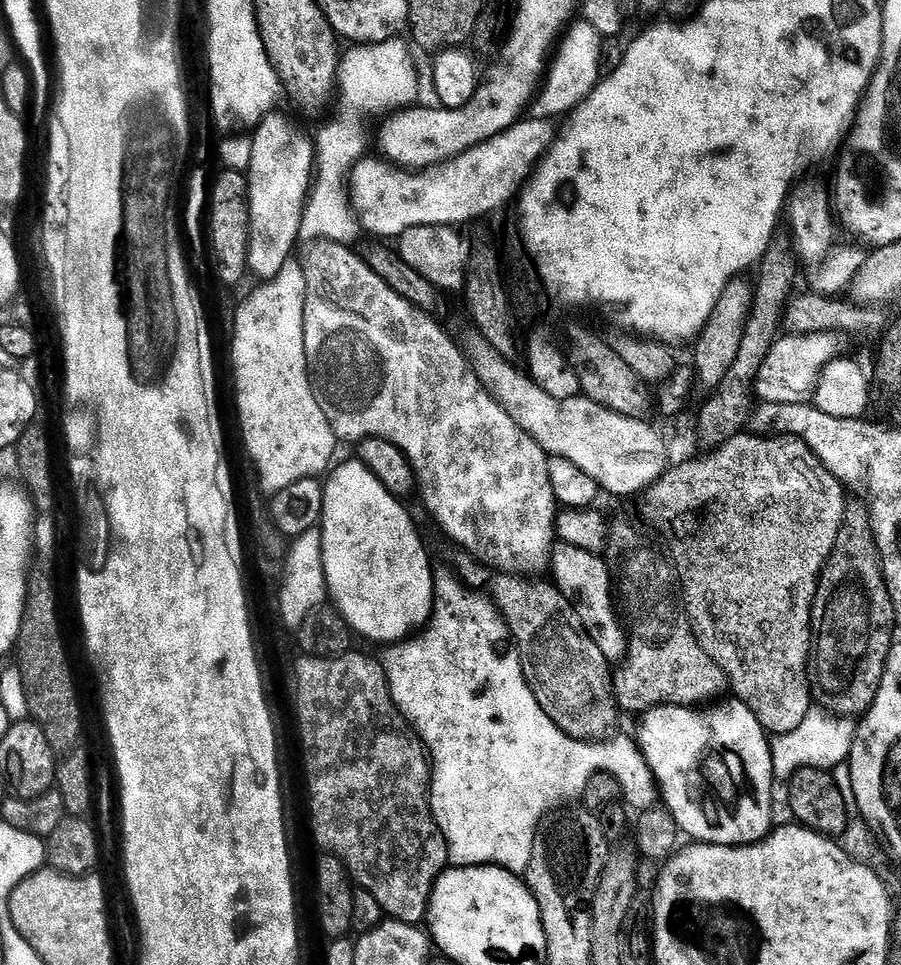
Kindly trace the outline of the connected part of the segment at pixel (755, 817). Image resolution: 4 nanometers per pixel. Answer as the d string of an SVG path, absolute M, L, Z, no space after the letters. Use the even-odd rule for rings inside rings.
M663 707L643 713L639 717L640 753L656 779L663 807L689 841L754 844L774 828L774 806L768 802L768 793L774 790L769 741L760 740L757 725L743 711L700 711L704 710Z

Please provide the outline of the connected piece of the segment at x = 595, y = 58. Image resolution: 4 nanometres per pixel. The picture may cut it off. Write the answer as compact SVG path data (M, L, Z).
M583 22L573 23L563 33L562 39L555 49L554 59L547 69L546 79L534 100L537 117L557 118L556 116L560 115L563 117L576 109L596 89L596 85L602 79L600 44L602 44L602 37L595 32L592 26Z

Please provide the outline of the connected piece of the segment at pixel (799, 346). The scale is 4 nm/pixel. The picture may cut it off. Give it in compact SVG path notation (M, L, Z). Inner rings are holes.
M832 332L788 334L777 339L766 354L754 383L755 395L765 404L803 404L813 395L824 368L841 355L839 335Z

